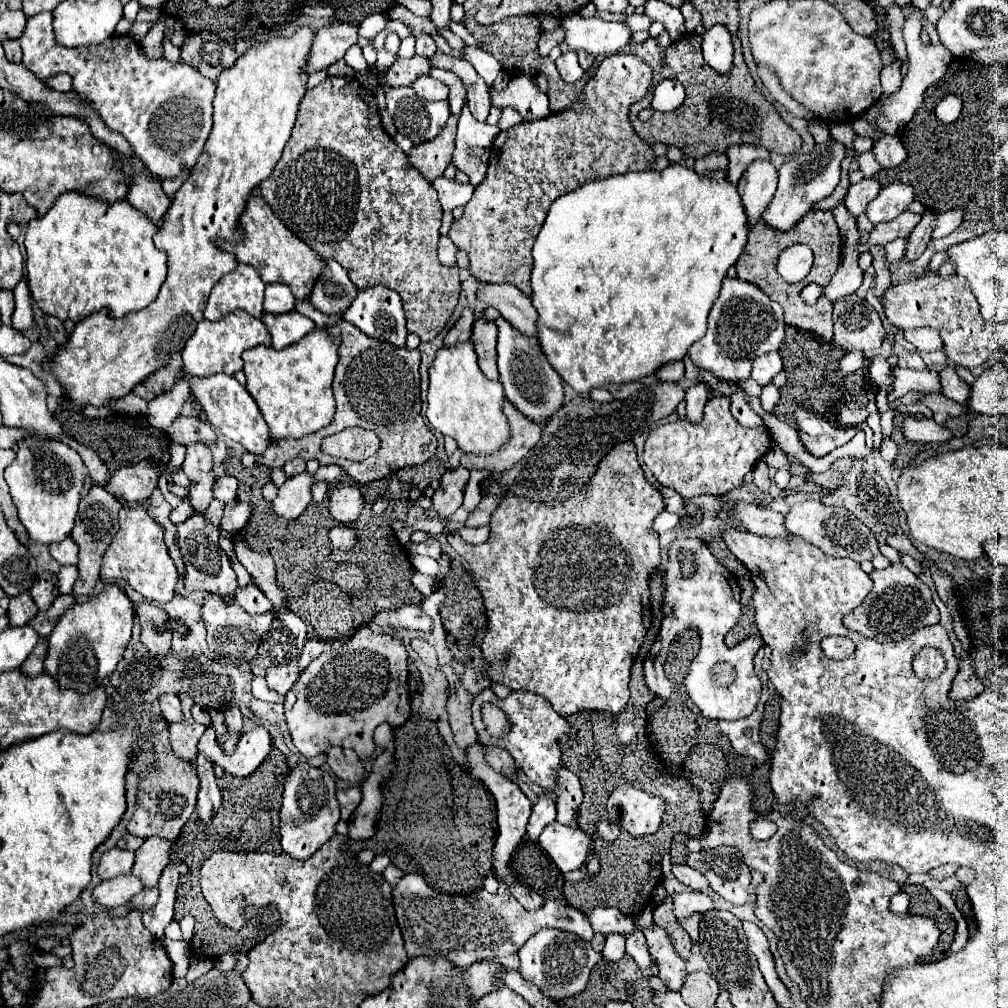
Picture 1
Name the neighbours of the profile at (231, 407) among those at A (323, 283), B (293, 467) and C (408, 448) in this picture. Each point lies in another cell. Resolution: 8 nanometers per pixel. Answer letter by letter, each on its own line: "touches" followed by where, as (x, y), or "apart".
A: apart
B: apart
C: touches (265, 449)

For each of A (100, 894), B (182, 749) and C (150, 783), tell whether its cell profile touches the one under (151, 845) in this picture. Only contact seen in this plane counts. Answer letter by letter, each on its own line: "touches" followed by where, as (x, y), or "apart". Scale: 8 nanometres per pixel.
A: touches (137, 879)
B: apart
C: touches (159, 837)

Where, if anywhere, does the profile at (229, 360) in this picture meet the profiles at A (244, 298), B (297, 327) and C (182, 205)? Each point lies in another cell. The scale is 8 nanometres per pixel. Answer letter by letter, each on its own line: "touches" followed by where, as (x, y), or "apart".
A: touches (231, 312)
B: touches (267, 331)
C: touches (191, 334)

